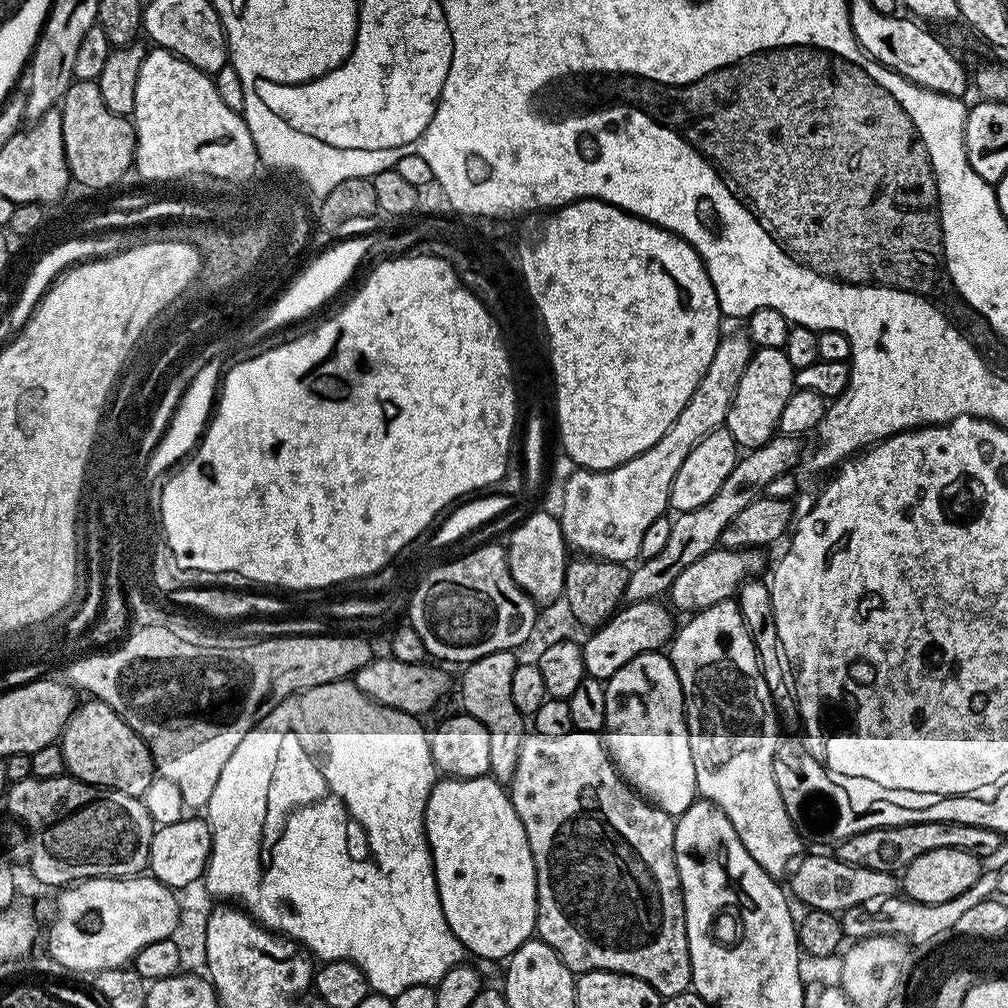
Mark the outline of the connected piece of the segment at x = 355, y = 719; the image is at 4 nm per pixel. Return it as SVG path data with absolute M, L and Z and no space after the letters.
M352 682L323 684L305 692L295 692L270 709L248 731L246 738L238 742L234 754L230 754L226 767L222 769L218 786L214 786L214 794L210 794L206 809L206 819L212 828L212 853L203 880L213 897L224 902L238 902L239 907L253 917L257 924L263 924L272 932L292 937L303 944L317 961L354 962L362 970L362 974L366 974L371 991L390 997L402 994L402 990L410 986L436 985L466 956L464 943L456 937L454 930L450 930L446 914L442 914L432 851L428 845L428 834L424 831L426 806L438 779L438 769L432 760L429 733L426 728L424 732L420 723L415 716L388 708L385 704L377 704L369 696L362 694L362 690L358 690Z

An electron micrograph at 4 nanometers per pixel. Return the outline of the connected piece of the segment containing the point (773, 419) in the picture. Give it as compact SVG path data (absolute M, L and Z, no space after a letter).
M756 348L748 365L738 378L738 386L728 407L726 427L741 449L751 450L762 446L777 435L782 406L794 390L794 369L783 348Z

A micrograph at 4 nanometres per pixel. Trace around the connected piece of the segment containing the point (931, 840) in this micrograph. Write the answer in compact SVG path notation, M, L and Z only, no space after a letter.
M917 818L912 824L882 826L854 834L853 837L846 838L835 845L834 855L837 860L846 862L846 866L900 874L910 866L910 862L914 862L914 858L922 858L922 854L930 850L966 849L981 860L987 860L1001 848L1002 843L1004 843L1004 838L999 832L986 830L984 827L932 822L928 818Z

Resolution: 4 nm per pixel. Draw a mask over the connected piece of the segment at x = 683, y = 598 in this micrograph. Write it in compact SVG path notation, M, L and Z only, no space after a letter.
M711 548L706 554L702 554L702 558L698 558L698 562L686 566L686 570L682 570L678 578L674 578L670 593L671 607L677 613L695 614L723 600L733 599L745 580L755 577L763 570L764 555L763 551L755 548Z

